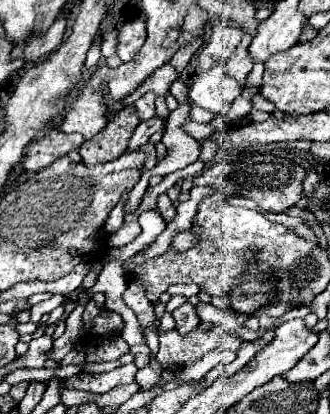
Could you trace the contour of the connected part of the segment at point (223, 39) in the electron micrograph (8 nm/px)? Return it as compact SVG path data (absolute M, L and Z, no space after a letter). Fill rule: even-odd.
M216 24L208 46L204 46L202 52L198 54L200 68L210 70L216 62L228 62L228 58L236 52L236 46L240 44L240 38L242 32L238 28Z

